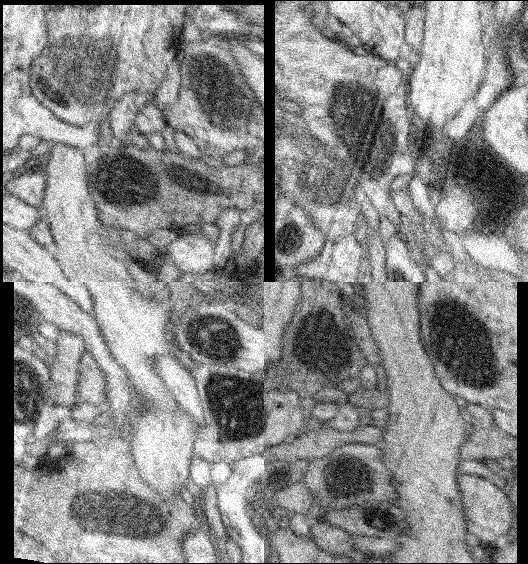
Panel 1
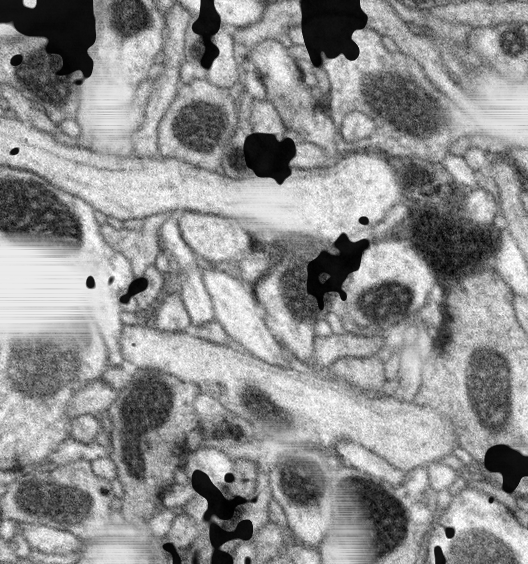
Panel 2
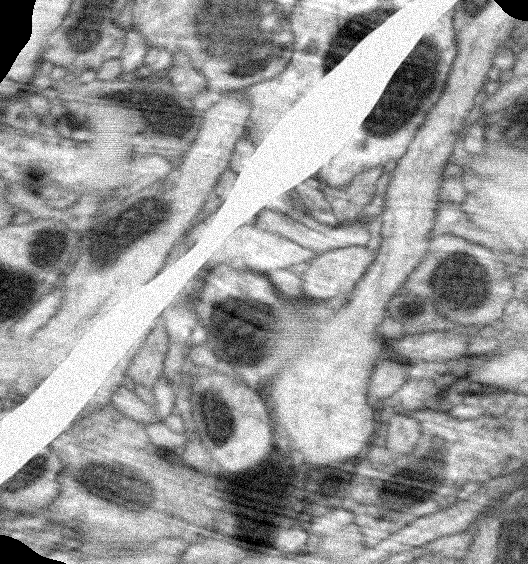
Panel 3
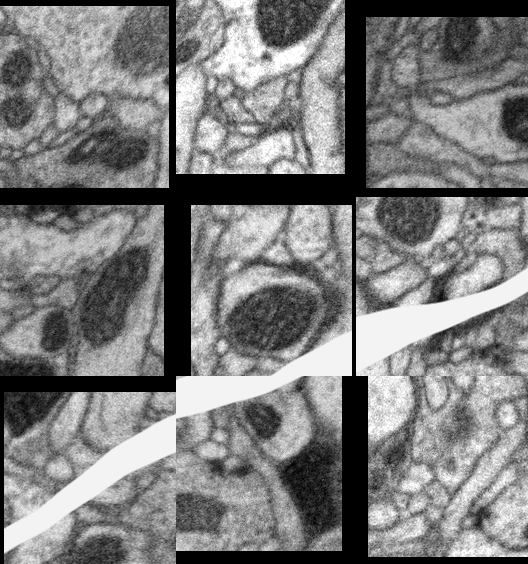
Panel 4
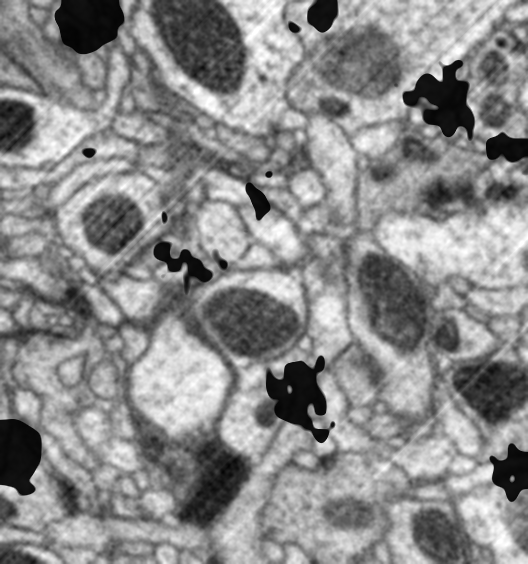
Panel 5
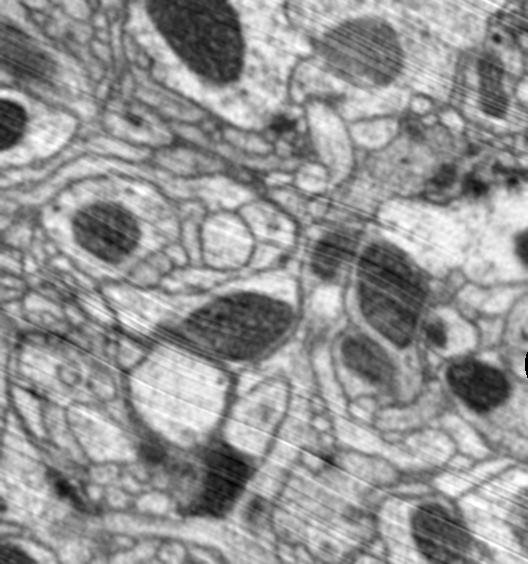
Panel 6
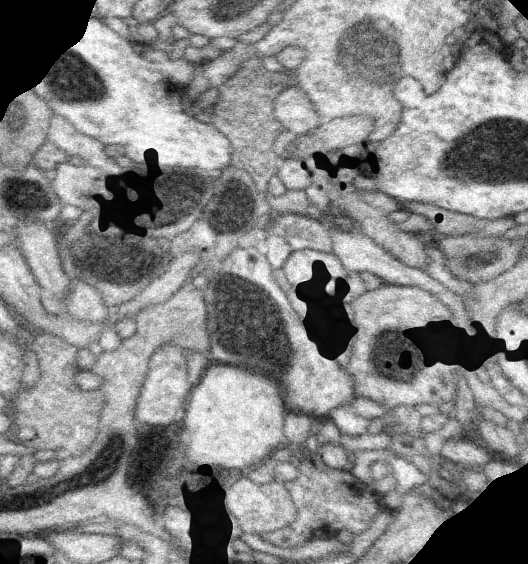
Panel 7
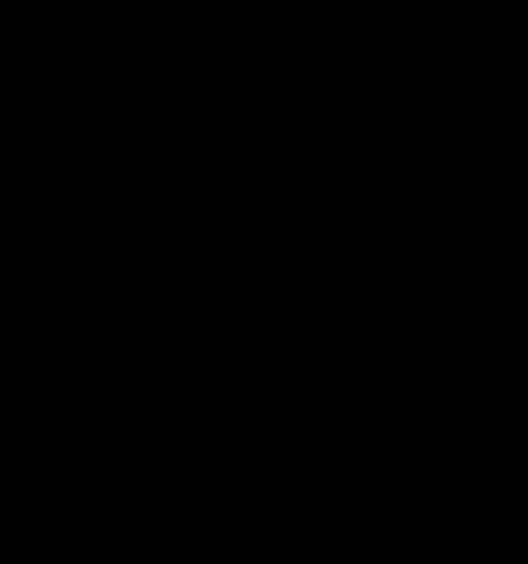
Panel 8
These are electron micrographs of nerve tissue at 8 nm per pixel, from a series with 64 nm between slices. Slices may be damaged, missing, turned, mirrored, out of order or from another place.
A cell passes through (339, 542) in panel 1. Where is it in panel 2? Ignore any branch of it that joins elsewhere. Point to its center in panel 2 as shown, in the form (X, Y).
(265, 118)

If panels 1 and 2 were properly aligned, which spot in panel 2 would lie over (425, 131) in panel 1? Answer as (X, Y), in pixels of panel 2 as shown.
(400, 176)

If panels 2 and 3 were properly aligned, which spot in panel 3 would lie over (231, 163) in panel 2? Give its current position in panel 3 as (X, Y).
(412, 300)

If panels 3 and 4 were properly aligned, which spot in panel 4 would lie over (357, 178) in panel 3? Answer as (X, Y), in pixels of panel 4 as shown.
(266, 84)

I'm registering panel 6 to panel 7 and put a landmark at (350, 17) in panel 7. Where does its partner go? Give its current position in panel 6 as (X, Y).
(409, 44)

